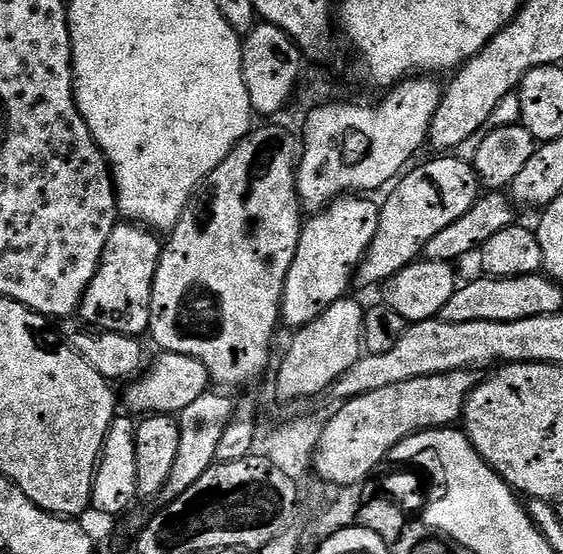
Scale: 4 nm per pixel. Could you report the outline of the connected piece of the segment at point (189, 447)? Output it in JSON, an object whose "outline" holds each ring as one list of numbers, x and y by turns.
{"outline":[[209,390,202,394,202,398,190,402,190,406,186,406,186,410,178,414,178,455,174,457,170,478,166,478,160,491,158,500,161,505,174,502,179,496,186,494,186,490,190,490,190,486,194,486,194,482,198,482,198,478,202,478,202,474,206,474,206,470,210,470,213,464,217,463,218,442,222,439,222,434,226,434,226,426,230,424,234,415,234,403,232,404,228,396,231,395,220,390]]}

